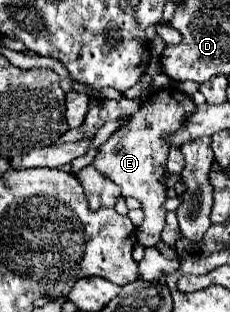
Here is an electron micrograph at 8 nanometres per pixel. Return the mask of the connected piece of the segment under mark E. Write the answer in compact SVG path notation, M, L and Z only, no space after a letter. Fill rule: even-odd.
M176 86L162 88L158 92L152 92L140 106L136 114L132 114L126 124L122 124L96 152L92 166L116 182L122 188L122 196L132 196L142 202L144 210L144 222L136 232L136 238L142 246L156 246L162 240L162 230L166 226L166 188L162 186L162 178L166 174L166 160L168 160L168 144L164 144L164 136L168 132L176 132L176 128L182 126L184 116L192 114L194 102L186 98L182 90Z

